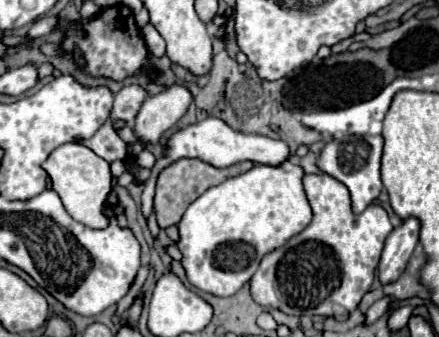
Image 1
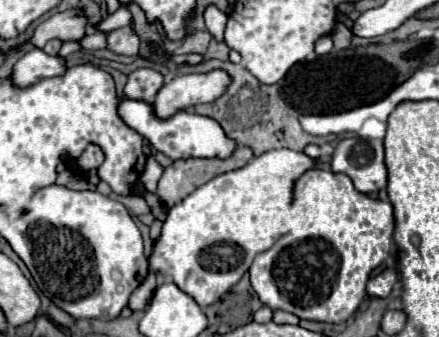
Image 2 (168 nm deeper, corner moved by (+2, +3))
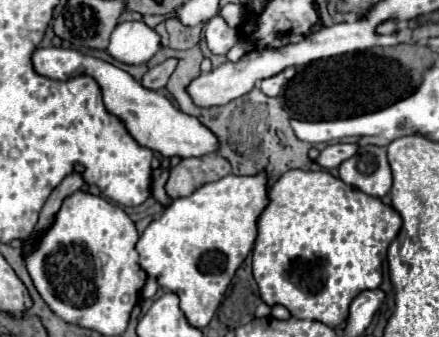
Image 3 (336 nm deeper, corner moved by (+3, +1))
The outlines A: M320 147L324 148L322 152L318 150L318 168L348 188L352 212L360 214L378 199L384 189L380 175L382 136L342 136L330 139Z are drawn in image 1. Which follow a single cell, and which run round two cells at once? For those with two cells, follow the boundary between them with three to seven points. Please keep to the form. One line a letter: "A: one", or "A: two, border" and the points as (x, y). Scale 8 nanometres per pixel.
A: one

